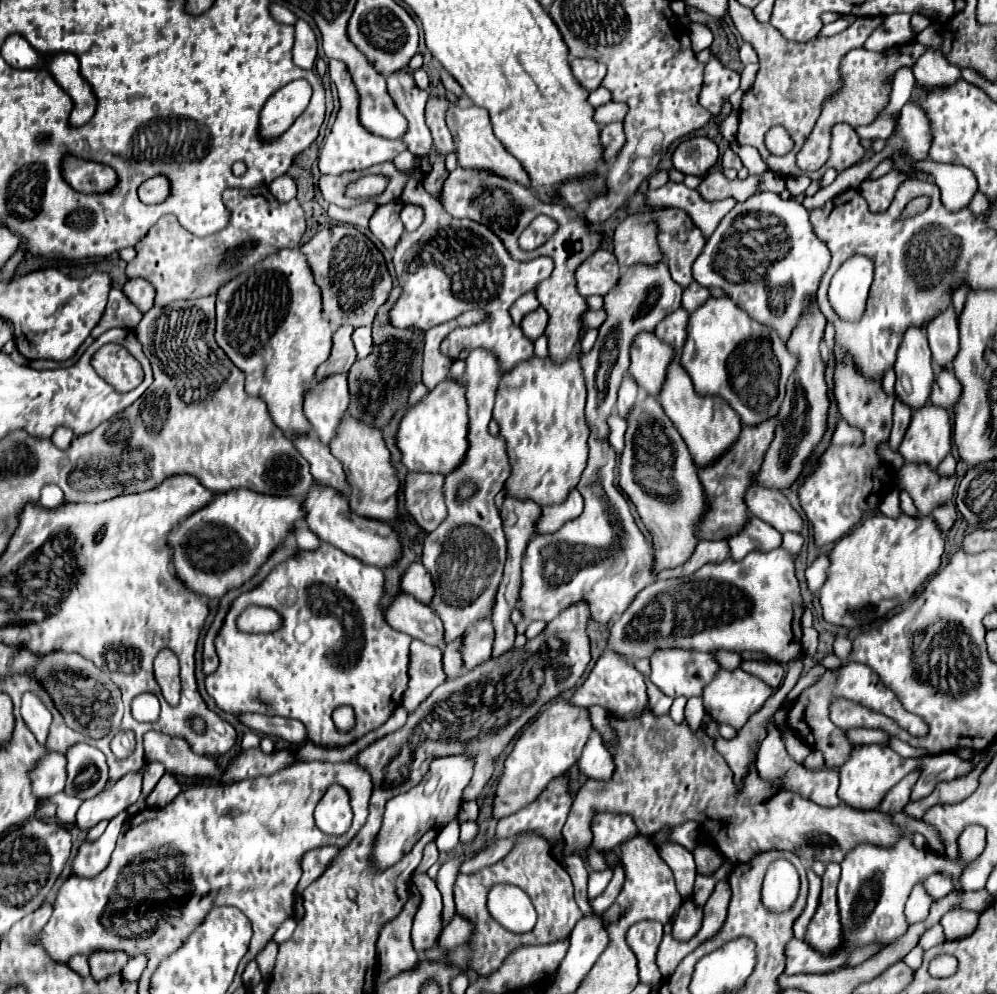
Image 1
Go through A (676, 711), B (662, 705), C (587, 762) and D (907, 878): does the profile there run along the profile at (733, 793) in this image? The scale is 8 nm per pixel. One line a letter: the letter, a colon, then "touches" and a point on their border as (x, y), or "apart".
A: touches (675, 721)
B: touches (657, 714)
C: touches (613, 770)
D: touches (873, 845)

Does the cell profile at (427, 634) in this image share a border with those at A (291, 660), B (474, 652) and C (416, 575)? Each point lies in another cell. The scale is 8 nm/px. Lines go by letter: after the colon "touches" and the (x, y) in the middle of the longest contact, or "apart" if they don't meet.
A: touches (391, 625)
B: apart
C: touches (415, 598)

